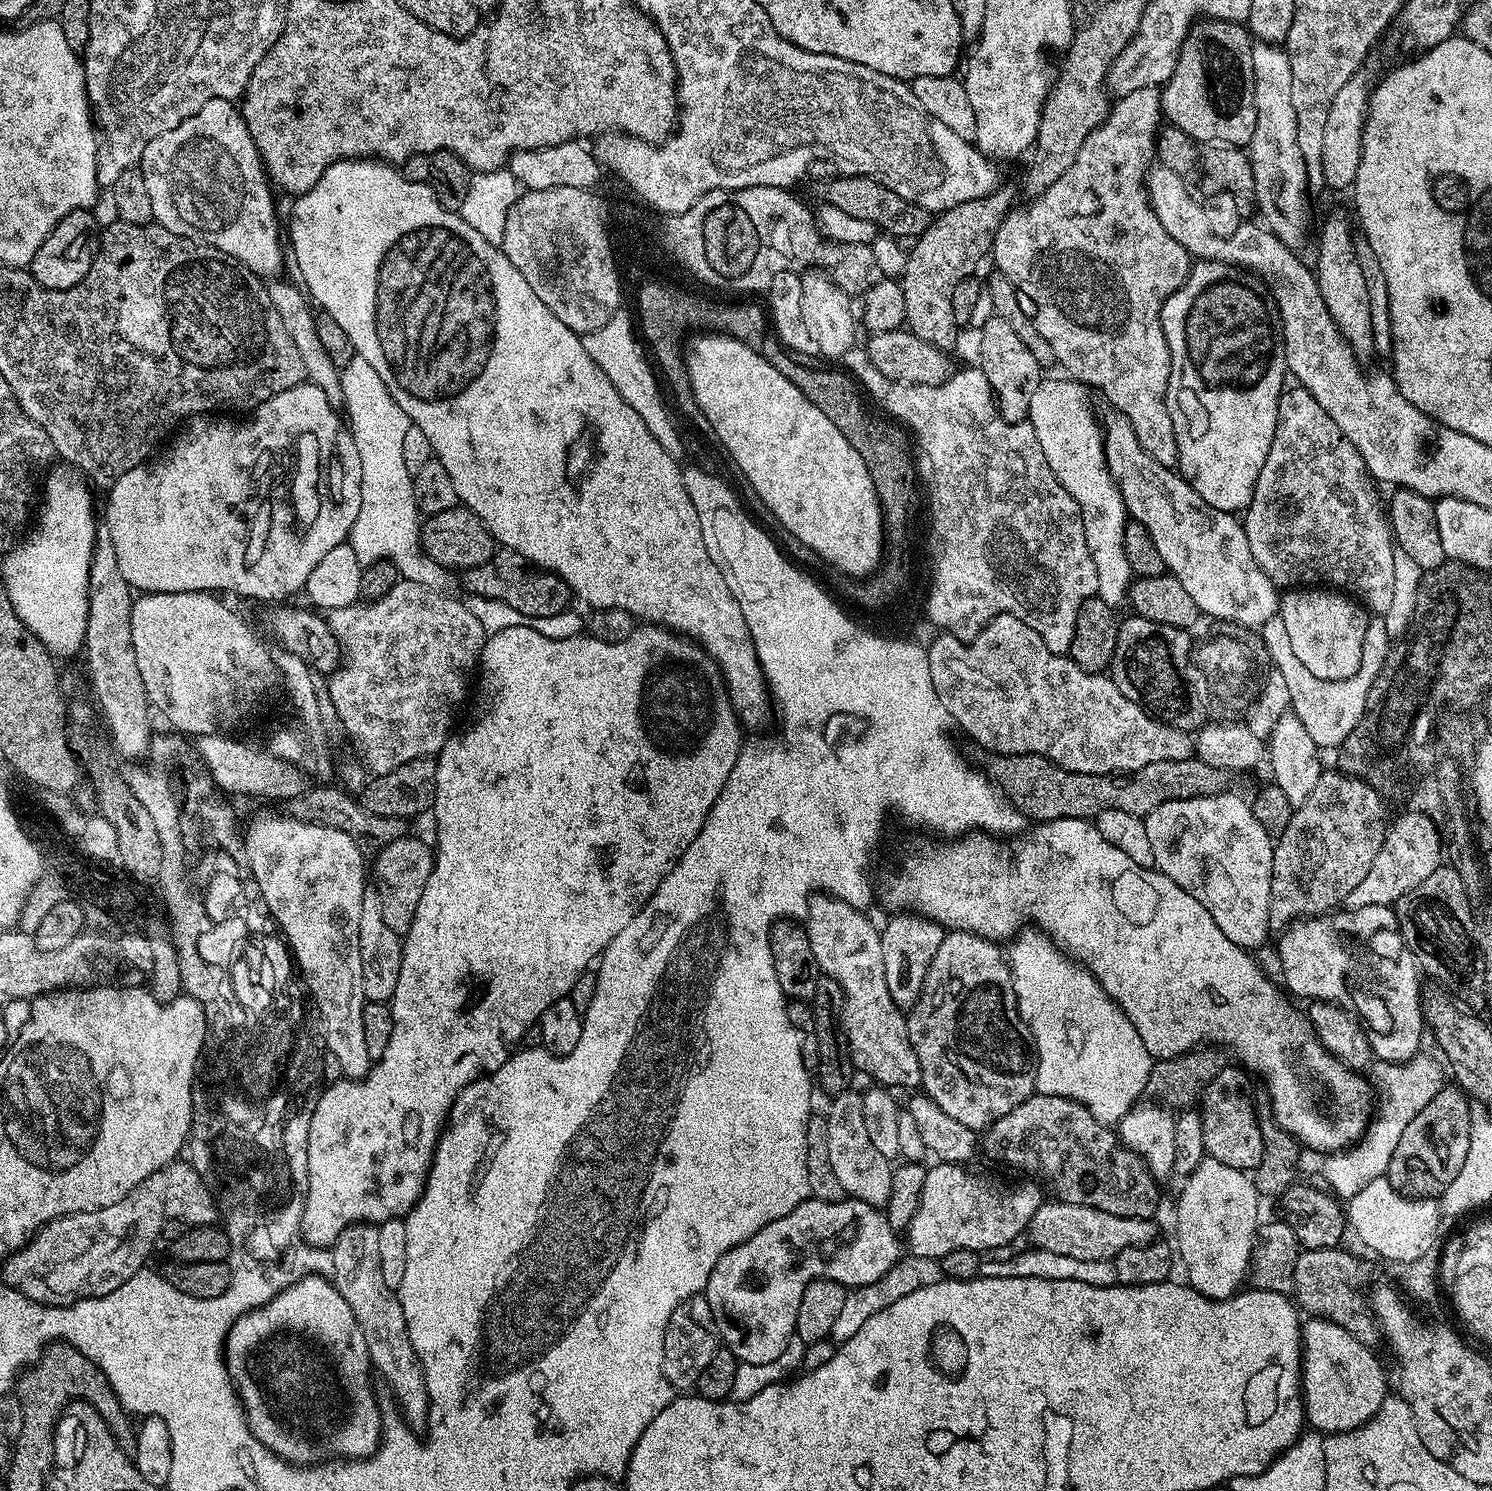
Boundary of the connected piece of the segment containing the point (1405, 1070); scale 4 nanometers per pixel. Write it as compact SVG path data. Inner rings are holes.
M1419 1052L1403 1064L1391 1064L1389 1060L1375 1059L1369 1065L1369 1075L1371 1073L1380 1078L1384 1098L1381 1104L1379 1101L1377 1112L1360 1140L1350 1148L1329 1153L1323 1159L1324 1176L1329 1184L1327 1187L1339 1199L1347 1200L1358 1194L1363 1187L1387 1175L1394 1149L1402 1138L1402 1131L1406 1130L1414 1115L1438 1094L1438 1090L1445 1087L1445 1069L1441 1061L1438 1058L1437 1060L1426 1055L1426 1052Z

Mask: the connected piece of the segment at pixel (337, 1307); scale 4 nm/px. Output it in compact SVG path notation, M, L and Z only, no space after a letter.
M304 1276L300 1281L289 1283L277 1294L273 1300L260 1305L259 1308L254 1308L250 1312L245 1312L232 1324L231 1330L228 1331L228 1339L224 1342L224 1364L228 1367L228 1378L232 1381L232 1386L236 1390L237 1396L240 1397L240 1405L244 1408L244 1416L248 1420L248 1429L254 1434L254 1438L258 1442L262 1442L266 1447L273 1452L275 1456L280 1457L281 1460L288 1461L293 1466L315 1466L321 1462L331 1461L333 1458L347 1458L349 1461L363 1460L365 1456L373 1456L376 1453L376 1447L380 1445L380 1434L382 1431L382 1419L380 1420L380 1408L376 1405L376 1396L372 1393L372 1376L374 1380L374 1369L372 1366L372 1359L368 1353L366 1346L366 1338L362 1334L362 1326L358 1326L358 1322L354 1318L354 1310L350 1310L350 1306L346 1303L346 1298L342 1298L342 1294L338 1294L336 1285L332 1283L331 1279L320 1276Z

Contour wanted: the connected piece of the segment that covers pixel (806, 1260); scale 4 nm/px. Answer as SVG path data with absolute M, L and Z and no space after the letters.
M806 1198L801 1204L796 1205L794 1210L781 1214L777 1220L765 1222L762 1230L758 1230L758 1234L754 1234L749 1240L743 1240L738 1246L734 1246L726 1254L722 1254L718 1266L714 1266L714 1270L708 1279L706 1295L710 1302L710 1310L714 1314L716 1330L723 1347L731 1350L739 1363L766 1364L774 1361L794 1338L796 1319L798 1318L798 1302L802 1302L802 1290L806 1290L806 1286L811 1280L833 1280L834 1282L843 1284L849 1290L861 1288L870 1282L878 1282L878 1278L886 1275L902 1259L900 1240L896 1236L899 1236L897 1229L889 1226L887 1215L881 1209L870 1206L861 1200L851 1198L845 1198L843 1200Z

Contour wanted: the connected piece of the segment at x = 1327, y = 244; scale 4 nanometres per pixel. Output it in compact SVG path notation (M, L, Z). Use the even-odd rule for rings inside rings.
M1332 212L1325 218L1324 225L1320 228L1320 253L1316 256L1314 271L1318 290L1322 290L1322 300L1326 302L1326 310L1330 310L1330 318L1334 318L1338 330L1357 357L1365 358L1364 356L1373 355L1374 352L1370 301L1362 269L1358 266L1358 254L1354 254L1354 220L1349 213L1348 216L1344 212Z

